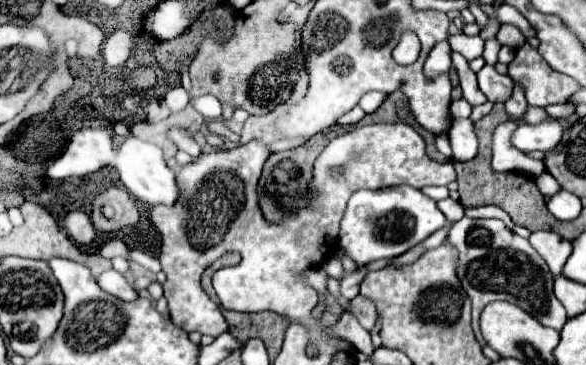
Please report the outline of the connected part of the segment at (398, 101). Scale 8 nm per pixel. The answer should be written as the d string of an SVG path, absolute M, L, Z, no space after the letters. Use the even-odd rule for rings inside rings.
M394 92L386 98L386 102L378 108L376 114L368 114L366 116L366 124L374 124L374 122L392 122L392 120L402 120L412 124L414 128L418 128L418 124L412 120L410 110L406 108L406 100L400 92Z

